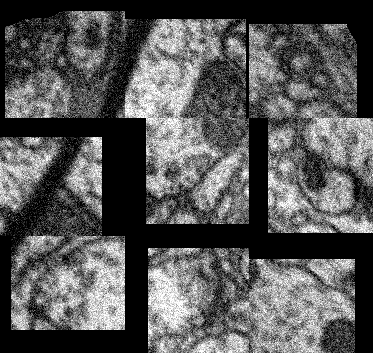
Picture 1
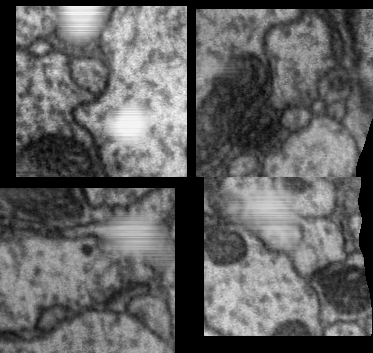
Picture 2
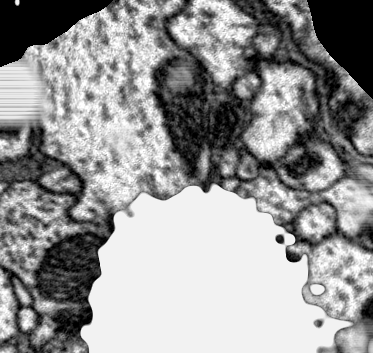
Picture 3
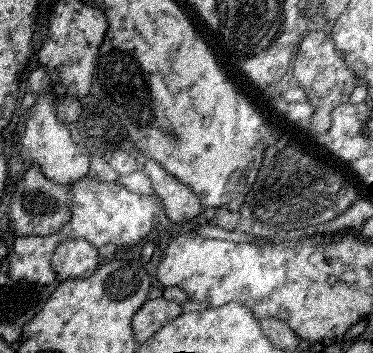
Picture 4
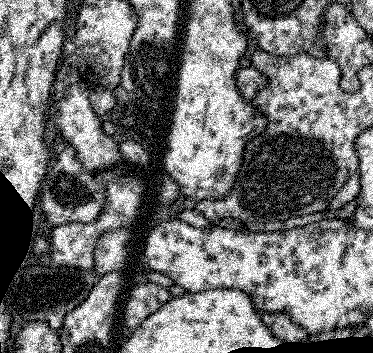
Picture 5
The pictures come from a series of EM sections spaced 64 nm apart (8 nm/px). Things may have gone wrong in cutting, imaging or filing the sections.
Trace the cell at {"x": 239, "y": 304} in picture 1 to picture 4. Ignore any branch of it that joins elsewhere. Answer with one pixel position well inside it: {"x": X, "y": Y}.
{"x": 152, "y": 314}

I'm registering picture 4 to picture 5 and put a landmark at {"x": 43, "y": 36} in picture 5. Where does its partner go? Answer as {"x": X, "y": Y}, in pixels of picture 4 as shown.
{"x": 17, "y": 38}

